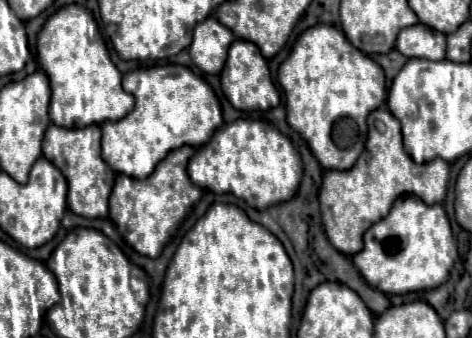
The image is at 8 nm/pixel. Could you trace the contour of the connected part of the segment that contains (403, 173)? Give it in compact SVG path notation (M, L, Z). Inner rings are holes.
M386 106L374 110L374 114L370 114L368 118L366 148L358 158L358 162L350 170L344 172L330 170L328 174L324 174L318 200L328 240L336 250L340 250L346 256L358 254L358 250L362 250L362 234L374 222L382 220L390 212L390 206L398 196L414 194L420 196L422 200L426 198L426 204L440 204L446 196L448 174L450 166L442 158L436 158L430 164L416 164L402 146L400 122L390 114ZM376 120L386 124L384 132L376 130L374 126Z

